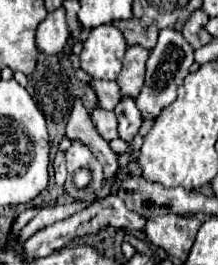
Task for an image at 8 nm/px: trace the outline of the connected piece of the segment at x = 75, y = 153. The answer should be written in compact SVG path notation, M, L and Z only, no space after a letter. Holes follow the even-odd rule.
M72 141L72 147L66 151L66 169L68 169L68 179L64 183L64 191L72 197L72 199L80 199L80 201L88 201L94 197L94 193L102 187L104 183L104 175L102 175L102 165L98 163L98 159L92 155L92 151L80 143L80 141ZM76 169L90 169L92 173L92 181L86 189L76 189L74 181L70 179L74 175Z

